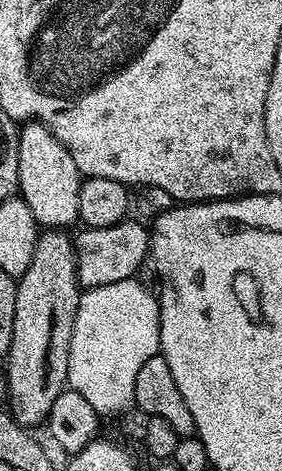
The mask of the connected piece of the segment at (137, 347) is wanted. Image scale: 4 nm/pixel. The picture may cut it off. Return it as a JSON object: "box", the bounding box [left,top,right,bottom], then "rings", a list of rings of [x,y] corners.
{"box":[67,278,161,417],"rings":[[[131,278],[115,281],[115,285],[82,290],[79,309],[75,313],[67,361],[68,386],[81,393],[101,417],[117,415],[134,406],[135,377],[139,377],[139,368],[158,355],[161,349],[161,305],[158,296],[154,292],[152,295],[143,284],[137,282],[136,278]]]}

